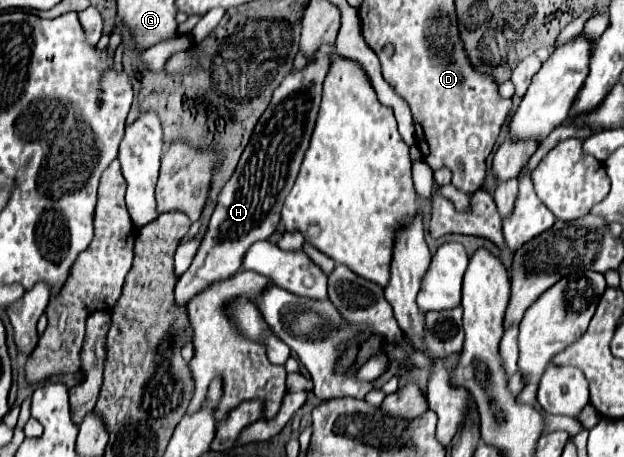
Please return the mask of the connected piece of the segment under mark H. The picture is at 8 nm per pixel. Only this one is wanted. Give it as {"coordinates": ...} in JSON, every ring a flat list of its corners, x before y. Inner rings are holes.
{"coordinates":[[321,47,315,61,297,73,289,73,273,91,271,103,257,121,249,145,245,147,233,175,219,193,217,207,211,215,205,237,193,257,191,267,175,285,175,305,185,307,195,295,221,283,241,269,241,259,255,241,269,239,281,221,281,207,289,195,299,165,309,147,315,125,321,85,327,75,327,65,333,47]]}

